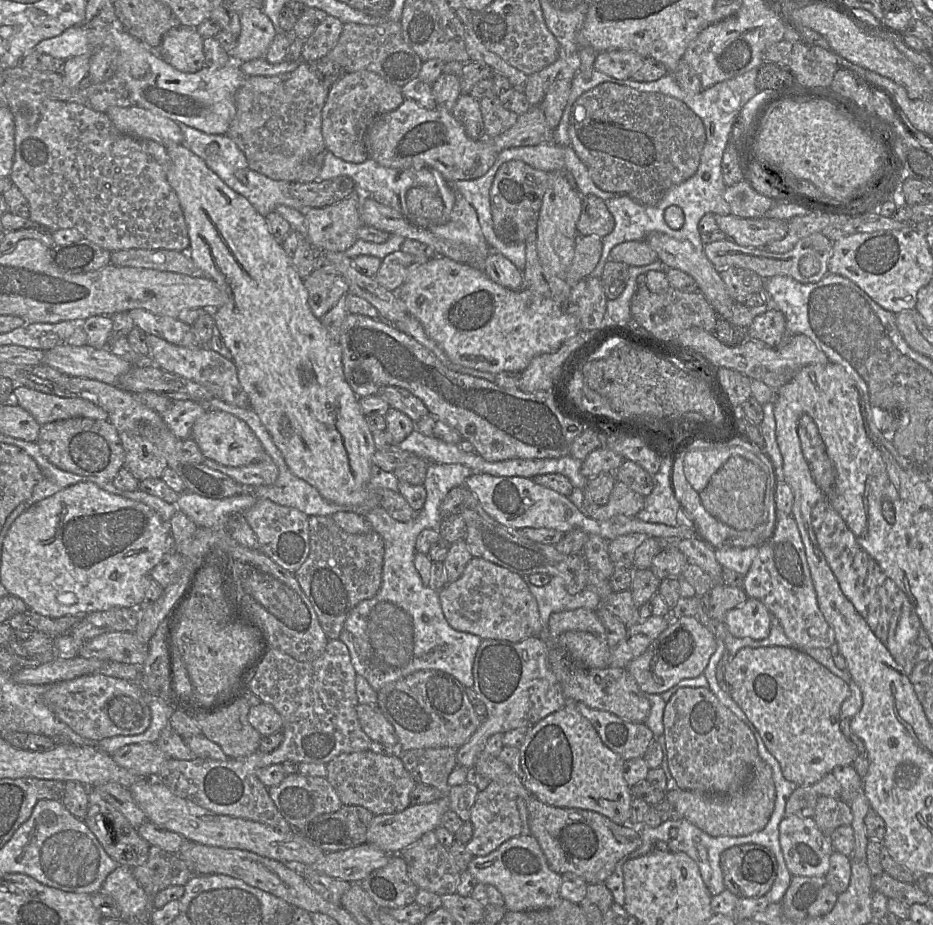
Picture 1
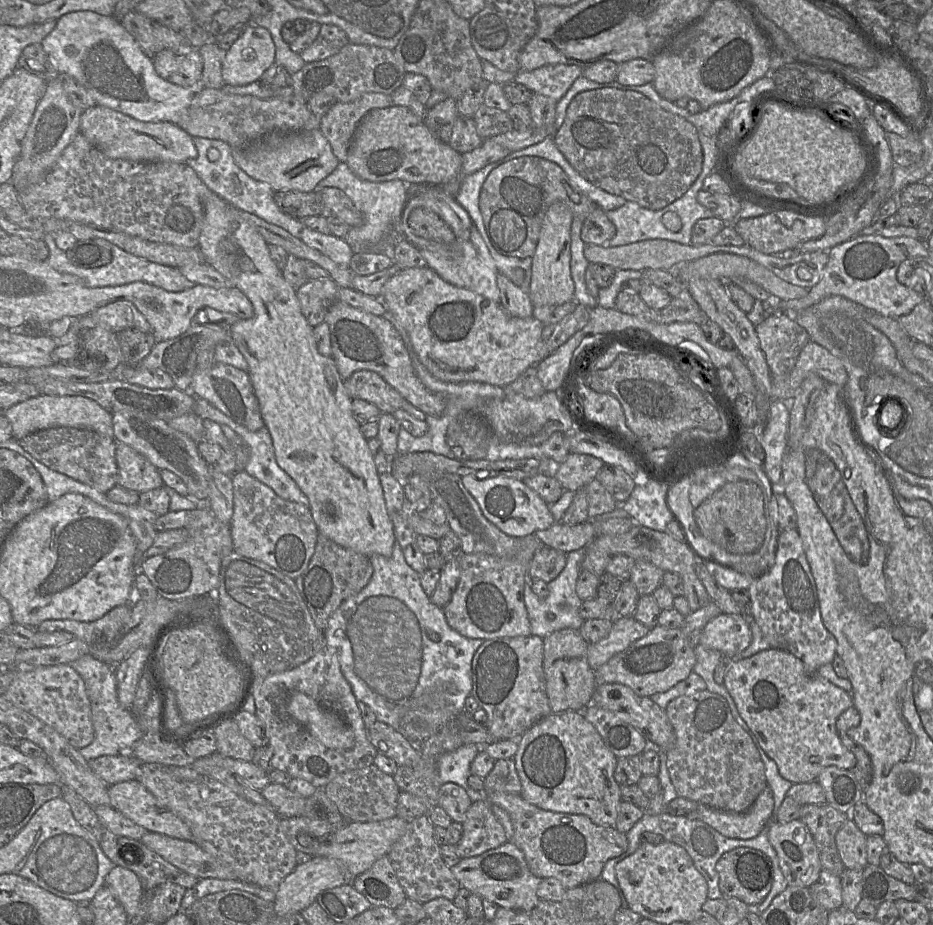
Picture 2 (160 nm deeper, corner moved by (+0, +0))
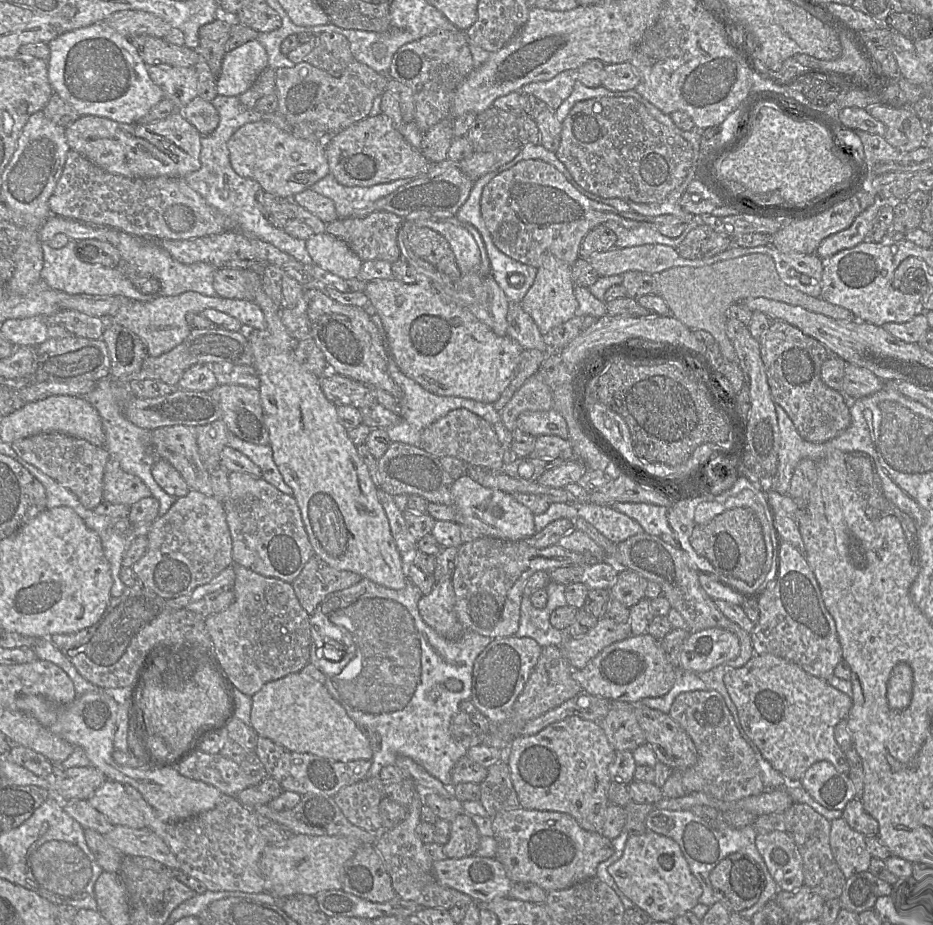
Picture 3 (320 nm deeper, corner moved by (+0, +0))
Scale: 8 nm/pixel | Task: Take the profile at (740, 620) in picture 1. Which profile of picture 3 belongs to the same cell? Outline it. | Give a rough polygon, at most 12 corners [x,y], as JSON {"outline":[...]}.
{"outline":[[720,628],[690,633],[680,668],[706,672],[734,660],[735,634]]}

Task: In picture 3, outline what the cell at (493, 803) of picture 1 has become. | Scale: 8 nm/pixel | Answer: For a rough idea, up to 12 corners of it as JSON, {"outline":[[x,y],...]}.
{"outline":[[472,816],[450,824],[446,859],[474,856],[481,835]]}

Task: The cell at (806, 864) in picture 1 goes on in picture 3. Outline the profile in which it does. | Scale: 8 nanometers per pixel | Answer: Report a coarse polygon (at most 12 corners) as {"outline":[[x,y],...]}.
{"outline":[[785,831],[756,847],[781,891],[804,886],[803,860]]}

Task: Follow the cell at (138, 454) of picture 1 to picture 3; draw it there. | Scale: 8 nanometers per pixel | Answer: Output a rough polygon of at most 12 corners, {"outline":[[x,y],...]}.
{"outline":[[109,458],[103,501],[132,506],[151,496],[143,481]]}

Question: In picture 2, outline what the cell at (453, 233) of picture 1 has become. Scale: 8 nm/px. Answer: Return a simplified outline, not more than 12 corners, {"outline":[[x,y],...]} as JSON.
{"outline":[[474,224],[456,258],[420,248],[446,282],[500,302],[498,270]]}

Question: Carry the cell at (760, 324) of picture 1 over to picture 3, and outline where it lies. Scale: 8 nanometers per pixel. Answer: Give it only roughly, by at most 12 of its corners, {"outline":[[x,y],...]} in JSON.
{"outline":[[772,321],[759,343],[773,400],[800,436],[824,443],[851,424],[826,386],[832,355]]}

